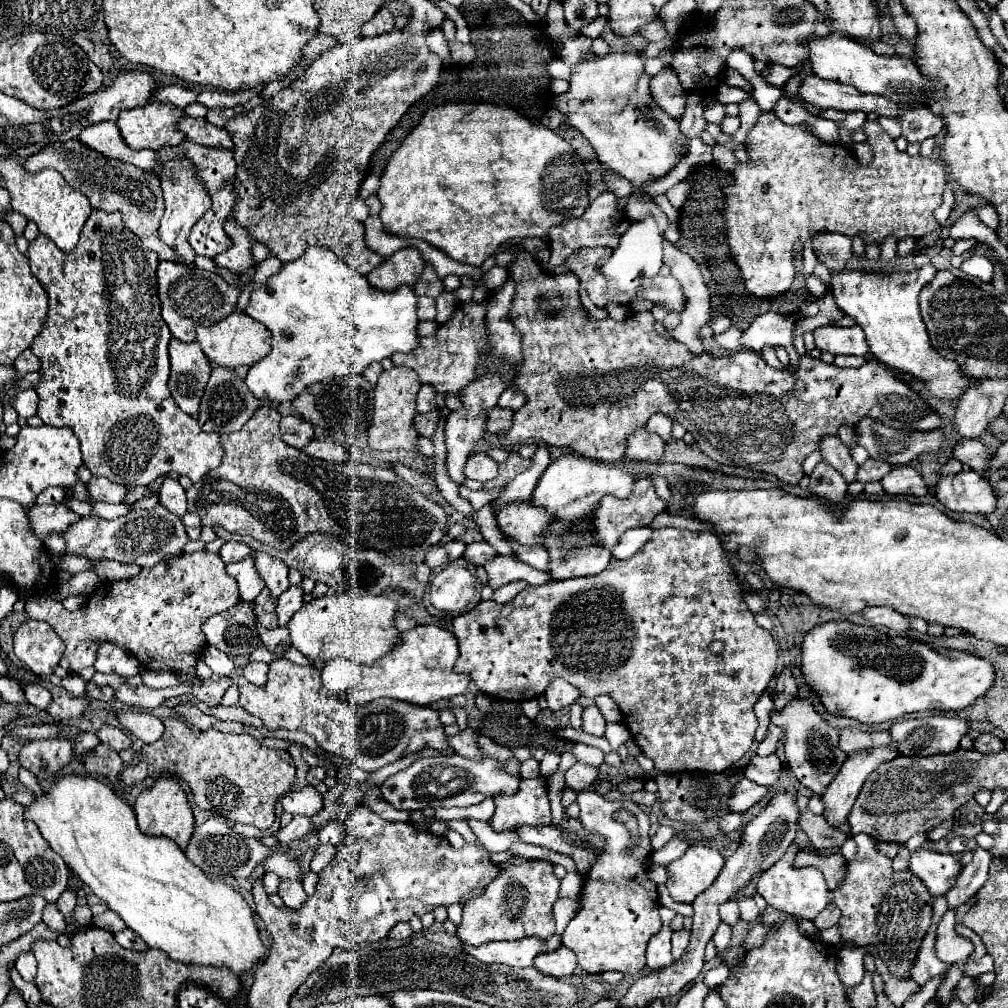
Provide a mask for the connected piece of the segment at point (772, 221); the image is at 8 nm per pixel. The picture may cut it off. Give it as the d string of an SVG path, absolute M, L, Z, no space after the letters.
M767 111L761 113L759 121L743 141L747 151L747 161L737 163L735 169L731 169L733 185L729 185L725 191L721 191L721 187L711 191L711 187L707 189L705 185L701 189L701 171L697 173L691 193L679 215L681 239L675 243L675 247L685 251L699 263L705 285L715 297L721 297L727 303L729 313L725 315L733 321L733 327L737 327L739 331L745 331L745 327L749 327L749 323L757 315L765 315L771 311L781 315L793 315L799 311L801 305L811 301L811 295L807 291L797 291L797 293L789 291L781 295L790 289L794 280L795 241L805 243L815 233L835 231L851 239L863 237L865 245L869 243L881 245L887 237L895 237L897 241L903 237L919 239L939 227L937 219L933 217L933 211L943 203L943 189L945 189L943 161L939 157L923 159L921 155L911 157L907 153L897 151L895 139L889 137L875 121L867 121L863 125L863 133L867 137L865 143L873 151L873 161L869 165L859 163L859 159L849 147L841 143L835 145L823 143L809 131L801 127L785 125L779 117L775 117L773 111Z

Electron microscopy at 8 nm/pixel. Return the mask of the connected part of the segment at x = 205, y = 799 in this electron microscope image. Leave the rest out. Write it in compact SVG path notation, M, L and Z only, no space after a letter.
M167 717L163 721L163 725L165 725L163 737L151 745L143 745L139 763L133 767L127 767L123 771L125 785L137 785L147 775L149 777L151 775L175 775L191 787L193 799L201 809L209 809L217 815L229 817L235 823L247 823L247 825L255 825L259 829L269 829L273 825L273 821L275 821L273 805L281 795L289 793L289 789L295 781L295 763L287 751L263 747L251 735L225 735L215 729L195 733L191 727L187 727L185 721L175 719L175 717Z

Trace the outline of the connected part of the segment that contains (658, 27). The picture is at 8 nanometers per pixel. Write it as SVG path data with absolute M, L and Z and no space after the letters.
M653 21L653 23L645 25L645 27L641 29L641 33L645 33L649 41L661 41L661 39L665 39L665 37L667 37L665 25L663 25L663 23L659 23L659 21Z

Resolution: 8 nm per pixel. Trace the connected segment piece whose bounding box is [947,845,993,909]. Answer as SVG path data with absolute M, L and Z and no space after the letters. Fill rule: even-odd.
M979 845L973 847L973 859L971 859L971 863L961 869L961 873L957 875L955 885L947 891L949 909L959 909L987 881L991 859L993 857L991 857L991 853L987 849L983 849Z

